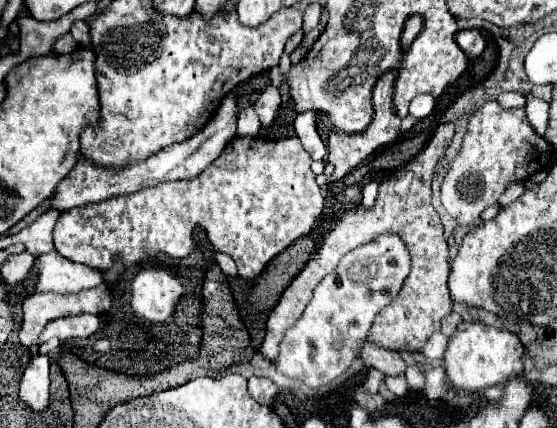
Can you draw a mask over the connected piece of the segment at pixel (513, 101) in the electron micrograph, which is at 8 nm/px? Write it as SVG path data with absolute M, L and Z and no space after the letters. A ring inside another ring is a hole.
M502 92L498 94L496 102L502 106L502 108L522 108L526 104L526 98L518 92Z

